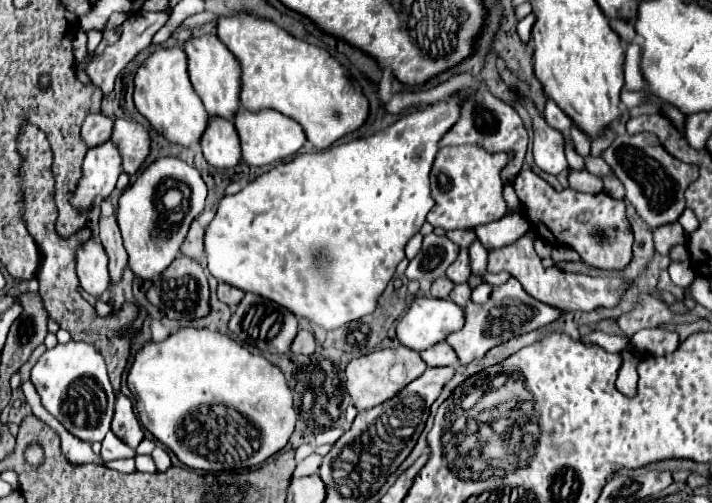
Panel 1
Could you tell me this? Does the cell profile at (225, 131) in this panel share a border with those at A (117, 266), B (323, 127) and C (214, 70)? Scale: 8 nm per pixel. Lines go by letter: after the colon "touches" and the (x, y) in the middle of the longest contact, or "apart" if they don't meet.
A: apart
B: apart
C: touches (220, 116)

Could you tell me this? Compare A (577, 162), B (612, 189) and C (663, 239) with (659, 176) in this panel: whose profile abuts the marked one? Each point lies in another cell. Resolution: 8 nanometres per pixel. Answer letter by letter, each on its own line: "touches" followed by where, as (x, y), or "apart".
A: apart
B: touches (622, 183)
C: touches (664, 224)

